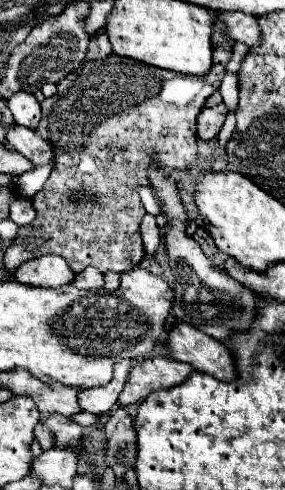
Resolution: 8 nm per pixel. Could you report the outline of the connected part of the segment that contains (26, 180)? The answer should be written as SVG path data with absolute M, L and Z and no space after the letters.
M53 163L43 165L43 167L35 167L33 171L23 173L23 175L19 177L19 193L21 193L25 199L33 199L33 195L35 195L37 191L41 191L41 187L45 185L51 169L53 169Z

